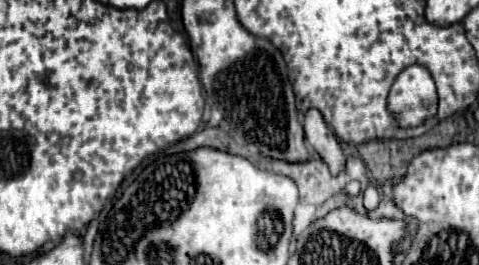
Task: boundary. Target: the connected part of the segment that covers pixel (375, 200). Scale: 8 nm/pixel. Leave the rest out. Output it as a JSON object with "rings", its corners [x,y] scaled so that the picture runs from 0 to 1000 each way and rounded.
{"rings":[[[768,702],[760,721],[758,770],[768,796],[777,796],[789,777],[793,758],[791,717],[783,702]]]}

